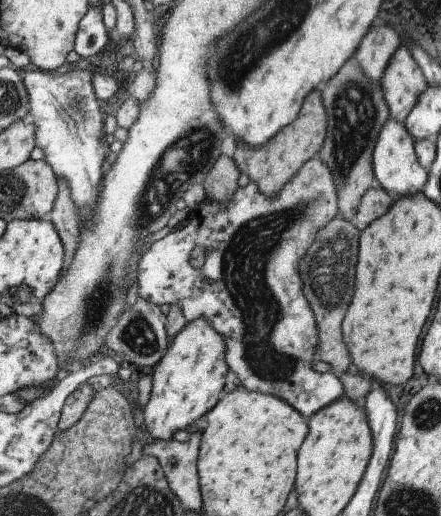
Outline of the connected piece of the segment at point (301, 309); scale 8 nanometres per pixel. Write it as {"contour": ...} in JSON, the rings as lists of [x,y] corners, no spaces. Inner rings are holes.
{"contour":[[[317,156],[304,162],[296,176],[286,182],[276,196],[264,196],[256,184],[249,180],[245,186],[236,186],[232,198],[226,204],[207,198],[197,201],[191,199],[182,226],[154,241],[140,256],[134,274],[138,284],[136,294],[150,304],[178,304],[187,322],[204,318],[224,340],[226,366],[234,372],[246,392],[256,391],[258,394],[276,396],[288,406],[293,406],[300,416],[308,418],[316,410],[344,396],[342,384],[336,376],[318,374],[312,369],[314,350],[318,344],[318,328],[296,274],[296,262],[300,262],[306,248],[315,240],[316,232],[339,215],[336,200],[336,188],[330,170]],[[193,247],[194,250],[200,250],[198,260],[200,254],[204,256],[200,268],[190,264]]]}

